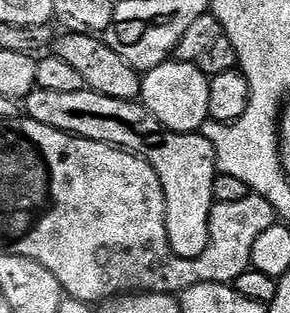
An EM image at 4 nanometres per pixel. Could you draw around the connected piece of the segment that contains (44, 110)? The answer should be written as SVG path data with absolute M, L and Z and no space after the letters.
M49 89L30 91L25 100L25 115L33 121L41 121L41 125L76 135L78 139L133 151L153 165L167 216L167 244L175 255L185 260L196 259L205 251L209 245L211 209L216 204L213 181L217 168L213 145L209 145L203 134L166 130L142 102L117 101L90 89L77 93L52 93Z

